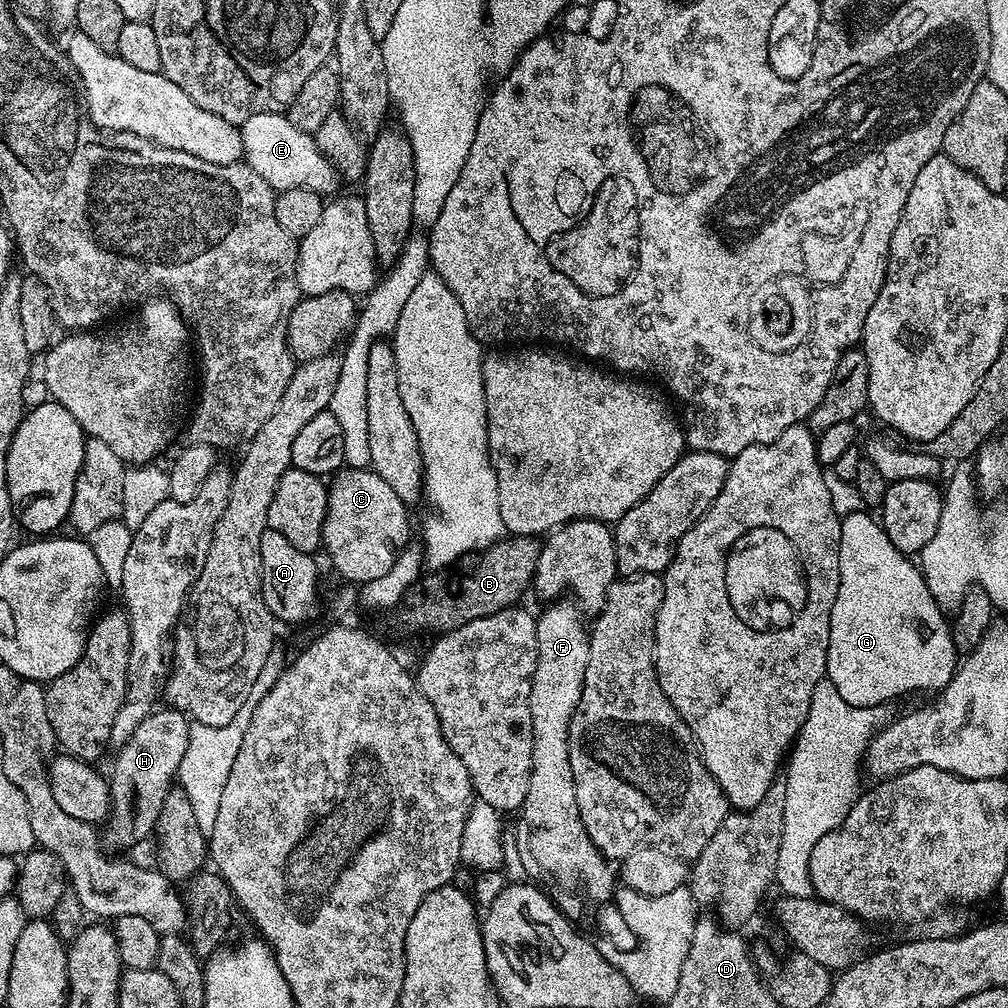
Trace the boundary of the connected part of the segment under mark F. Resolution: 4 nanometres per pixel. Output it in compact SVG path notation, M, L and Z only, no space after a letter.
M557 599L545 608L548 609L536 616L538 658L534 666L530 698L526 701L532 723L530 790L526 790L524 806L519 809L520 821L514 828L514 835L522 866L525 867L531 881L547 892L552 903L564 916L576 920L586 900L604 900L607 896L609 899L613 895L616 874L611 863L601 856L597 847L590 842L582 826L582 818L578 810L578 794L574 786L574 770L570 770L570 754L568 753L570 718L582 698L582 686L586 682L586 662L590 662L590 646L588 645L590 632L586 627L586 620L584 624L585 617L581 609L571 599Z

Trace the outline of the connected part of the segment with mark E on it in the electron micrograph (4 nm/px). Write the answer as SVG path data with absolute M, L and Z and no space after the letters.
M263 112L251 115L240 127L243 159L256 174L266 179L273 191L310 188L323 196L333 195L340 183L340 176L331 162L318 150L315 137L298 130L287 115Z

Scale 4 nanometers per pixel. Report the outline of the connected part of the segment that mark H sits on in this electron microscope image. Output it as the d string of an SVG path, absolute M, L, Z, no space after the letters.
M171 706L162 708L142 718L138 730L130 734L126 743L119 745L117 752L120 753L112 764L112 776L110 772L108 780L108 789L112 795L112 810L102 832L103 843L109 849L129 850L136 842L151 837L162 814L166 794L174 787L190 739L190 720L185 713L176 708Z

